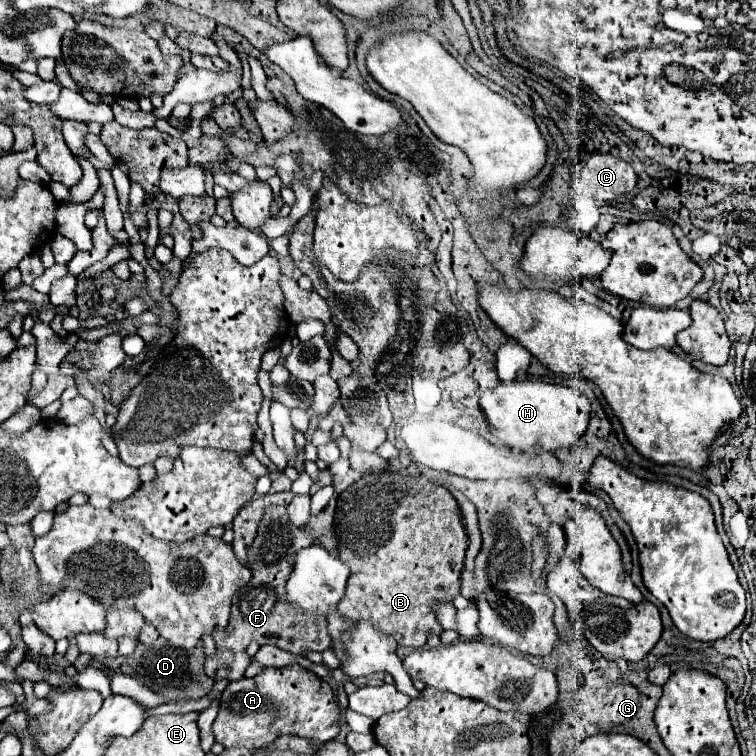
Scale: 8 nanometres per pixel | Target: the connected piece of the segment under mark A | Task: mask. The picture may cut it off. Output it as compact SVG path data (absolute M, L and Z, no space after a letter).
M287 666L287 668L267 668L255 678L241 678L231 682L221 694L221 706L217 720L213 722L215 740L223 746L247 746L247 748L263 748L273 744L281 736L299 736L311 740L315 744L329 742L339 732L339 708L333 696L333 690L327 682L319 680L313 672L303 670L301 666Z

